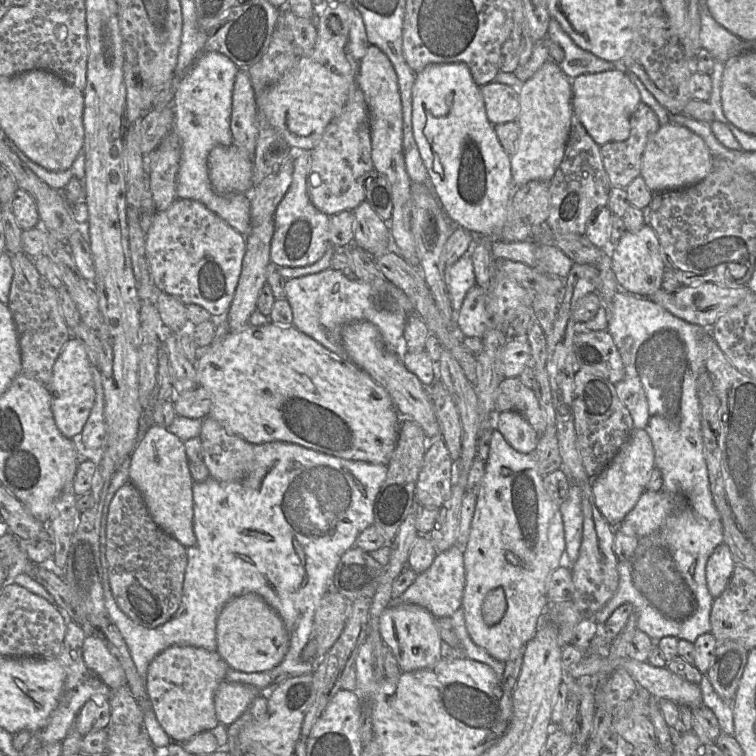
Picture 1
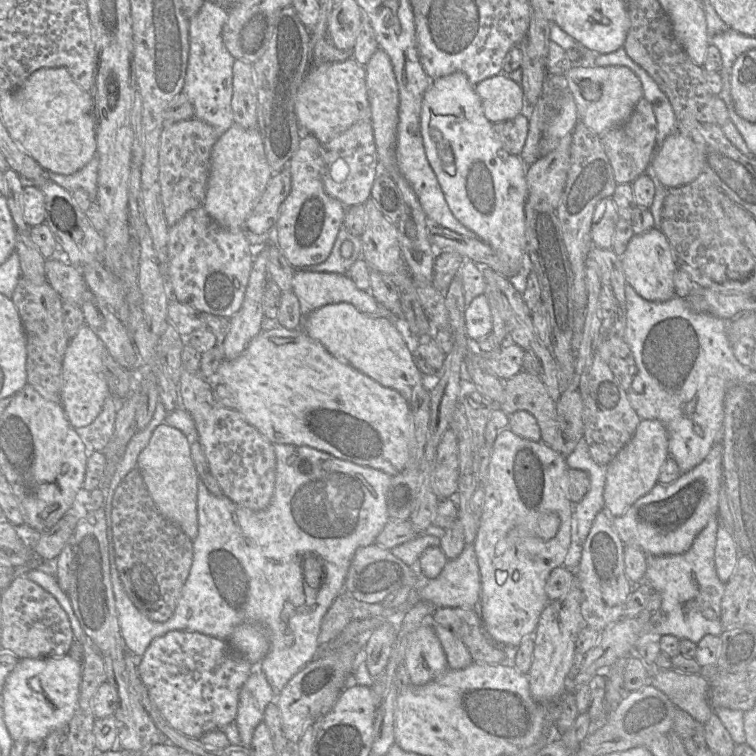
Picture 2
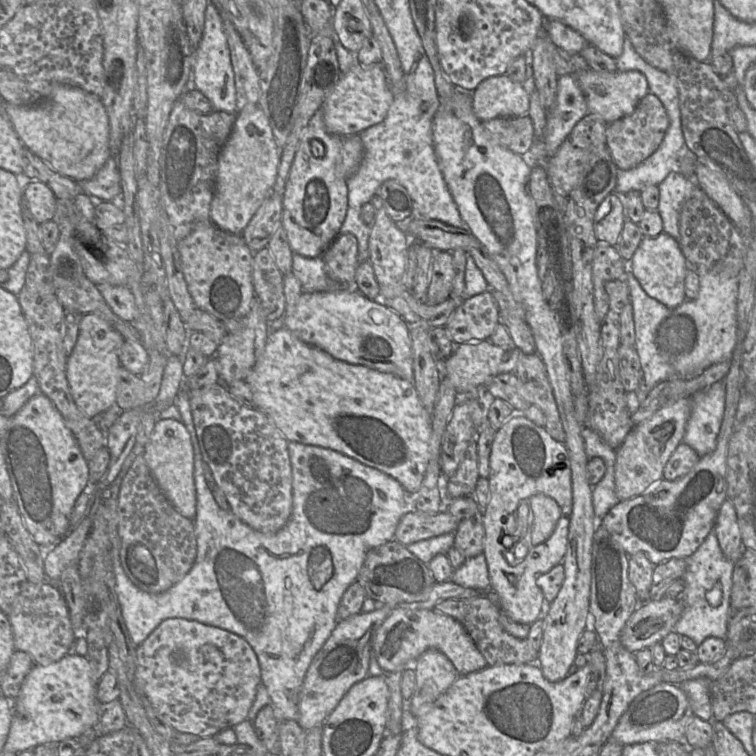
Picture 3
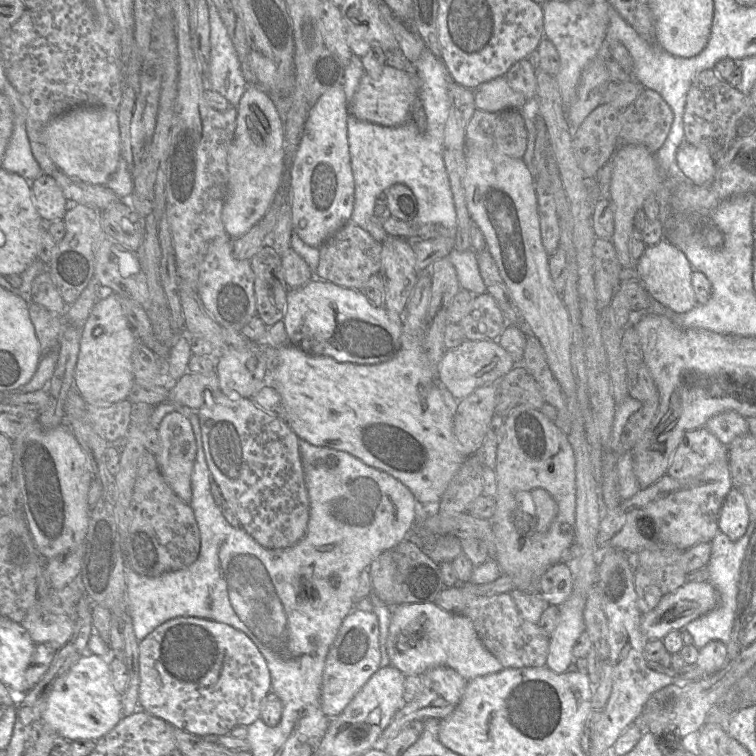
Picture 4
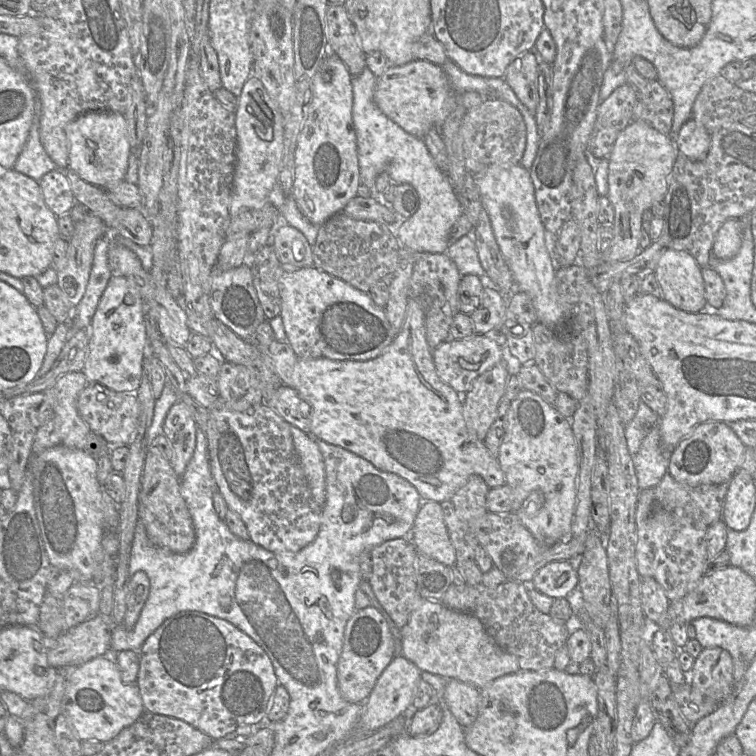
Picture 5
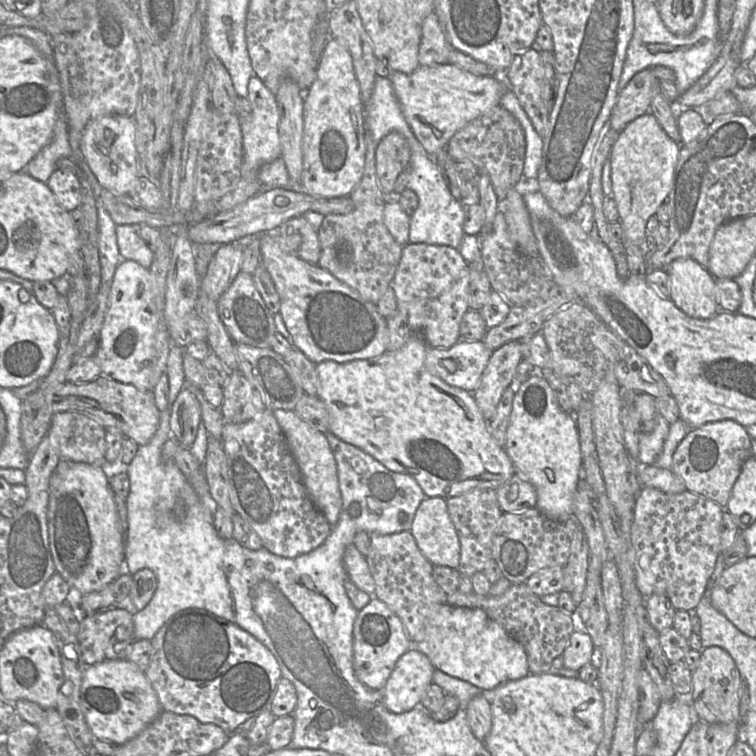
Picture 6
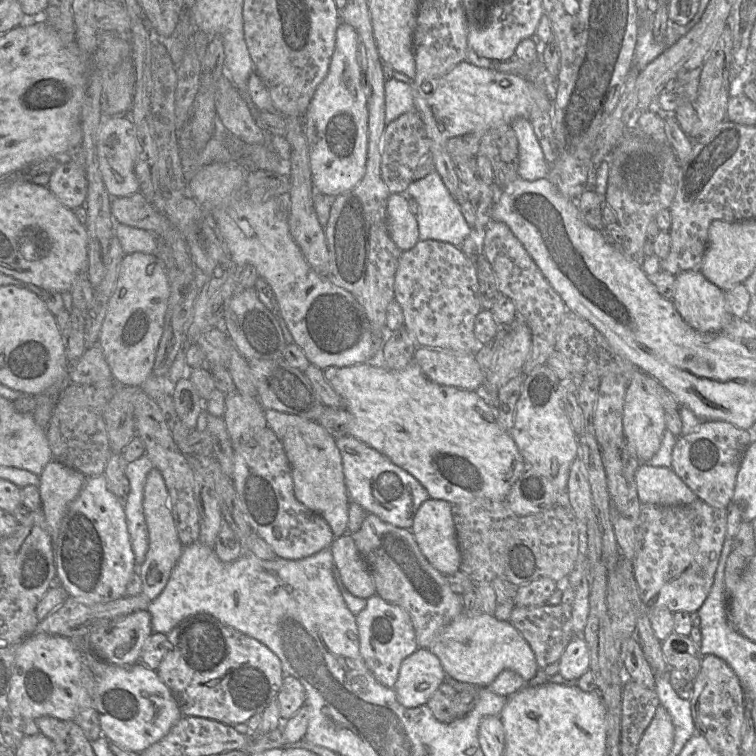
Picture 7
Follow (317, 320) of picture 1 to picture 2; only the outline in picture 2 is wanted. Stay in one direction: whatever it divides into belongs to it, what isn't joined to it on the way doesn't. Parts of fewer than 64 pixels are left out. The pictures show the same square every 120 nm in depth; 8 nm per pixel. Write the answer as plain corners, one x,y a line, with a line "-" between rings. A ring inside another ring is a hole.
295,269
292,279
292,291
299,300
300,311
303,317
324,305
346,302
368,315
379,315
394,319
390,312
377,302
370,291
358,289
346,274

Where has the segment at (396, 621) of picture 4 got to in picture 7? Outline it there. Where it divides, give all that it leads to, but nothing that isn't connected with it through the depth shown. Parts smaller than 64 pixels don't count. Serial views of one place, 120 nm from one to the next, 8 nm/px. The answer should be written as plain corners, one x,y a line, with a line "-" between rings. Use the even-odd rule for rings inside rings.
484,612
477,616
468,616
465,613
460,614
440,630
428,649
439,658
446,673
446,678
476,687
488,687
505,669
518,673
525,683
528,683
538,672
535,655
520,632
509,621
500,621
494,615

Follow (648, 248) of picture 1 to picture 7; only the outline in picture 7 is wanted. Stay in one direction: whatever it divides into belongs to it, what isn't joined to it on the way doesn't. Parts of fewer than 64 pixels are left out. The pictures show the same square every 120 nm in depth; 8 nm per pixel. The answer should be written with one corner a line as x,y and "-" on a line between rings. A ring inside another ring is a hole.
700,271
676,275
673,303
682,319
701,333
720,331
734,318
728,311
725,292

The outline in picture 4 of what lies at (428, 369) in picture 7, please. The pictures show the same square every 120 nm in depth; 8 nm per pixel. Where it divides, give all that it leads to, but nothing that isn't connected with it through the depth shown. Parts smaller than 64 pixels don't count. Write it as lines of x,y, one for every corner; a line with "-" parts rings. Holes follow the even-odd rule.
465,340
457,348
445,351
438,366
437,379
455,399
462,400
479,387
496,384
515,364
512,356
492,340

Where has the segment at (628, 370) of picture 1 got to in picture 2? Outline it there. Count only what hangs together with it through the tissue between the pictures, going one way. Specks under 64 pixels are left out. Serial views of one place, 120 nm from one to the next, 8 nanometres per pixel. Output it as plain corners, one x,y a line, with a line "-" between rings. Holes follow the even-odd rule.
626,283
625,285
625,295
626,295
626,307
627,307
627,320
626,329
624,333
623,340
629,346
633,353
638,372
637,375
642,379
644,384
644,389
641,393
637,393
630,386
627,389
627,398
635,410
637,415
641,420
658,420
666,428
669,438
669,457
672,457
677,463
681,474
688,472
689,470
700,464
705,457
708,455
712,446
717,441
722,441
723,439
723,425
724,425
724,399
729,387
736,385
737,383
743,381
745,375
747,374
746,369
741,365
735,358
728,336
727,336
727,324
728,321
715,317
708,313
700,313
694,311
686,298
681,298
674,296
665,302
654,302
648,301
642,298
634,288
-
718,515
713,516
684,553
665,556
647,556
644,581
661,596
661,623
655,627
657,635
674,635
679,640
688,639
695,644
706,635
720,636
721,601
725,591
715,568
715,547
720,525

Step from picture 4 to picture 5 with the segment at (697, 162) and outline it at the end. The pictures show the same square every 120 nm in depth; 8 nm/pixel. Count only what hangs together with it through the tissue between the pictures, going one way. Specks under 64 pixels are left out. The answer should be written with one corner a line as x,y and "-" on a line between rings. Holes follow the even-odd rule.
690,118
681,127
677,139
680,154
693,161
703,161
707,157
711,145
711,134
706,128

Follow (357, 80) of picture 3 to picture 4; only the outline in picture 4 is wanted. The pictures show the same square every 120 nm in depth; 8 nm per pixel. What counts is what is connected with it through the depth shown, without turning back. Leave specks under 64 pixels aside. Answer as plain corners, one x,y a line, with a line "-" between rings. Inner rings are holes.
385,64
379,78
365,74
349,104
349,113
357,119
386,127
400,126
411,120
411,108
418,96
418,78
409,73

